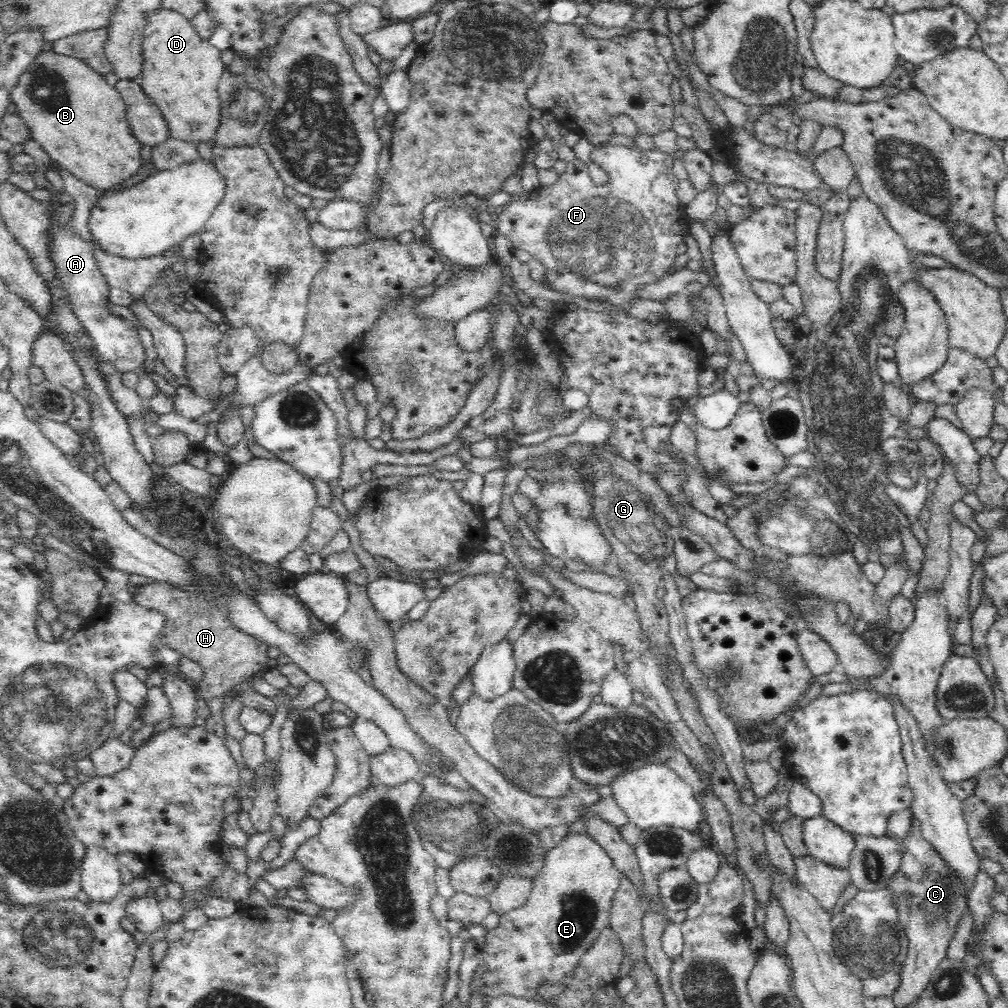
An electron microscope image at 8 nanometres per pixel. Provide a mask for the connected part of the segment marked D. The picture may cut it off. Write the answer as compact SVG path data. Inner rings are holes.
M160 8L156 14L148 16L148 24L143 36L143 70L138 78L143 91L159 106L164 120L167 122L169 136L193 144L216 146L216 132L221 123L221 100L217 84L226 66L221 60L221 52L203 39L195 31L191 20L182 14L169 9Z

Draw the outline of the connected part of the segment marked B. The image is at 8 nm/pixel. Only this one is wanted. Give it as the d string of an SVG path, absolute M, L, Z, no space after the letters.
M52 50L40 52L25 74L20 76L11 90L11 101L18 108L17 115L22 118L34 139L48 153L51 160L61 164L78 180L101 193L108 193L132 180L142 168L142 143L134 137L130 122L126 119L126 103L119 92L100 75L78 58L62 57Z

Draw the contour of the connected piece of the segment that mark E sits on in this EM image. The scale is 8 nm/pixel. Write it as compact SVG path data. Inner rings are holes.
M585 833L581 835L567 835L554 849L545 854L543 867L533 878L533 890L526 904L499 916L497 926L489 930L487 935L479 942L478 950L482 959L480 959L480 963L473 971L472 978L468 984L471 995L482 996L482 998L485 998L486 1004L488 1004L492 998L498 998L498 996L513 996L514 998L536 1000L536 998L538 998L536 994L540 992L540 988L542 988L544 984L560 984L560 982L564 982L564 978L570 976L570 972L578 967L578 964L590 951L590 948L599 940L600 934L603 934L603 931L609 927L613 900L620 884L620 879L621 875L615 869L613 860L605 853L605 850L601 846L598 846L589 836L586 836Z

